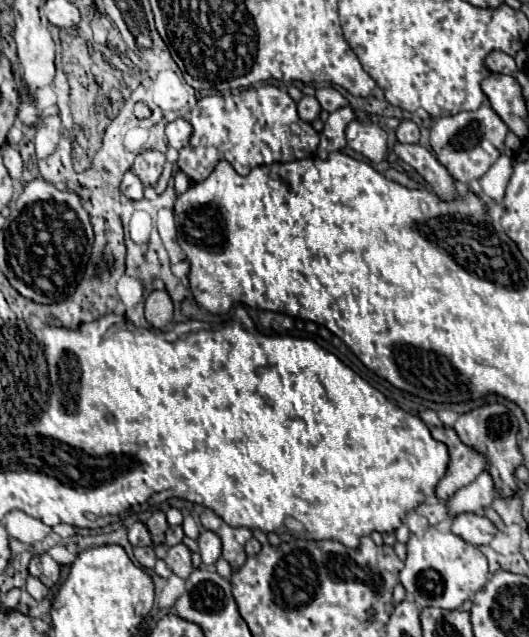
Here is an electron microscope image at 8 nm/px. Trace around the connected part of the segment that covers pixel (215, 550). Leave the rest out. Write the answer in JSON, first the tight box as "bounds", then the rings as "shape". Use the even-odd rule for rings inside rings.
{"bounds":[198,530,222,566],"shape":[[[202,530],[200,532],[198,546],[200,546],[200,556],[202,556],[202,564],[204,566],[214,564],[220,558],[220,554],[222,554],[220,538],[214,532],[210,532],[210,530]]]}

